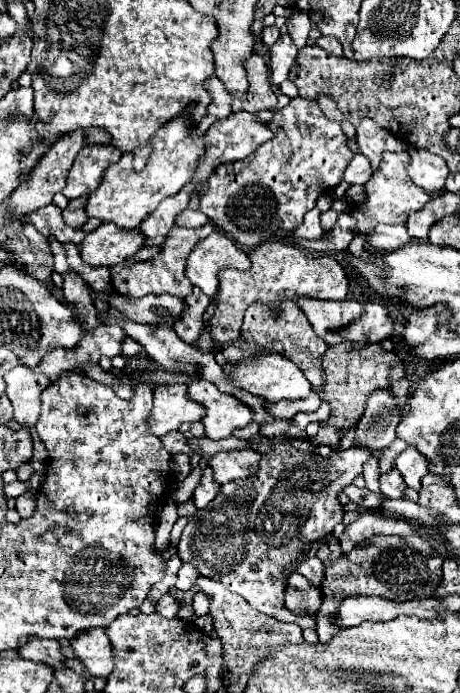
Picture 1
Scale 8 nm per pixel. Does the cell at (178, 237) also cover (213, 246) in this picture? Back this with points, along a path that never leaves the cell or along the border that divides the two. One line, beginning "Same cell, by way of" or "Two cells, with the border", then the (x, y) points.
Two cells, with the border (194, 287), (185, 274), (188, 255), (197, 245), (197, 242), (209, 237), (214, 229)

